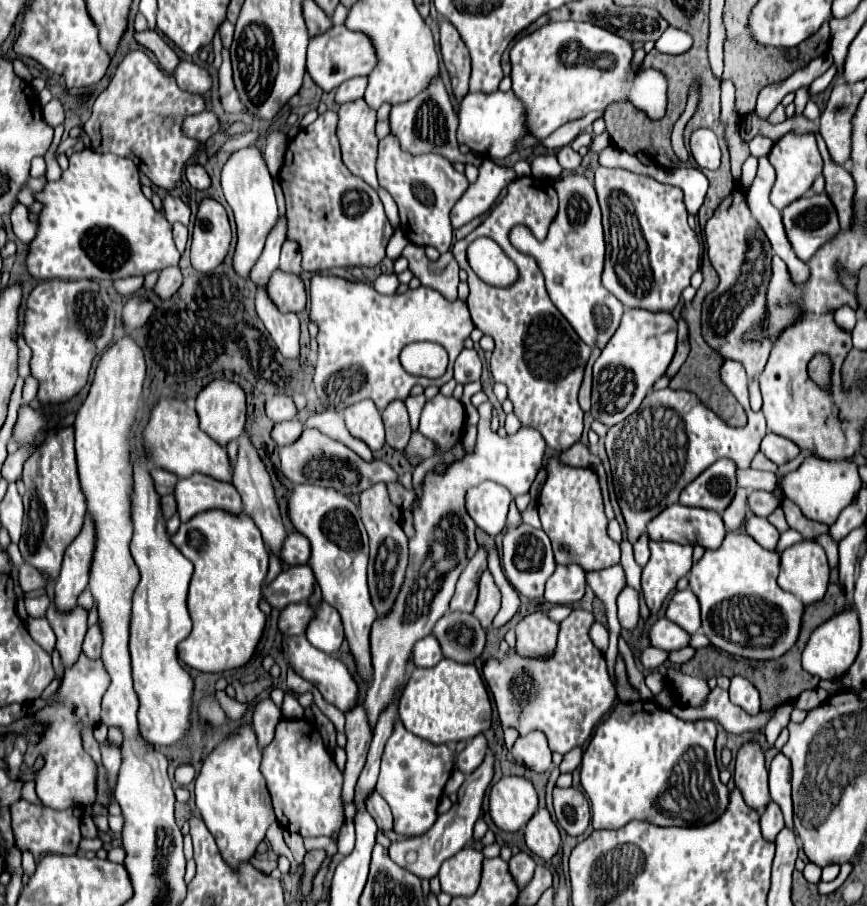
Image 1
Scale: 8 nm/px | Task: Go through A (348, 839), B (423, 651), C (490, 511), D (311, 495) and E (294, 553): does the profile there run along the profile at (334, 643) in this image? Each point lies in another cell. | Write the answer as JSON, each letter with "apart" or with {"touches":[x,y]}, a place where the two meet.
{"A":"apart","B":"apart","C":"apart","D":{"touches":[339,616]},"E":"apart"}

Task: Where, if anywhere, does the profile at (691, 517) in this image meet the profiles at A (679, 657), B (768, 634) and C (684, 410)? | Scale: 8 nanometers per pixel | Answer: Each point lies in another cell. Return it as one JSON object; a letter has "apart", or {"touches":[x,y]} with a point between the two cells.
{"A":"apart","B":{"touches":[720,545]},"C":{"touches":[659,513]}}

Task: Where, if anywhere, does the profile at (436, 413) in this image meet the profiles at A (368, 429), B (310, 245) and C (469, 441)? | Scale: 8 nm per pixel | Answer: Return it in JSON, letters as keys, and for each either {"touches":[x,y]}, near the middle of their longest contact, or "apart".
{"A":"apart","B":"apart","C":{"touches":[463,431]}}

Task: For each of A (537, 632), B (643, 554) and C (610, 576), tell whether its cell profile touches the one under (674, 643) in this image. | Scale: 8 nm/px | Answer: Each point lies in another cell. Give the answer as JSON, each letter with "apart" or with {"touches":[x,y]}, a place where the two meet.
{"A":"apart","B":"apart","C":"apart"}

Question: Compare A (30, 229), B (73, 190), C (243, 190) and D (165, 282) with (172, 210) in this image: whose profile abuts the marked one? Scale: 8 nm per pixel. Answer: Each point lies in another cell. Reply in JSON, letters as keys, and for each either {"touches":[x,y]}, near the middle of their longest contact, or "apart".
{"A":"apart","B":{"touches":[165,218]},"C":"apart","D":"apart"}

